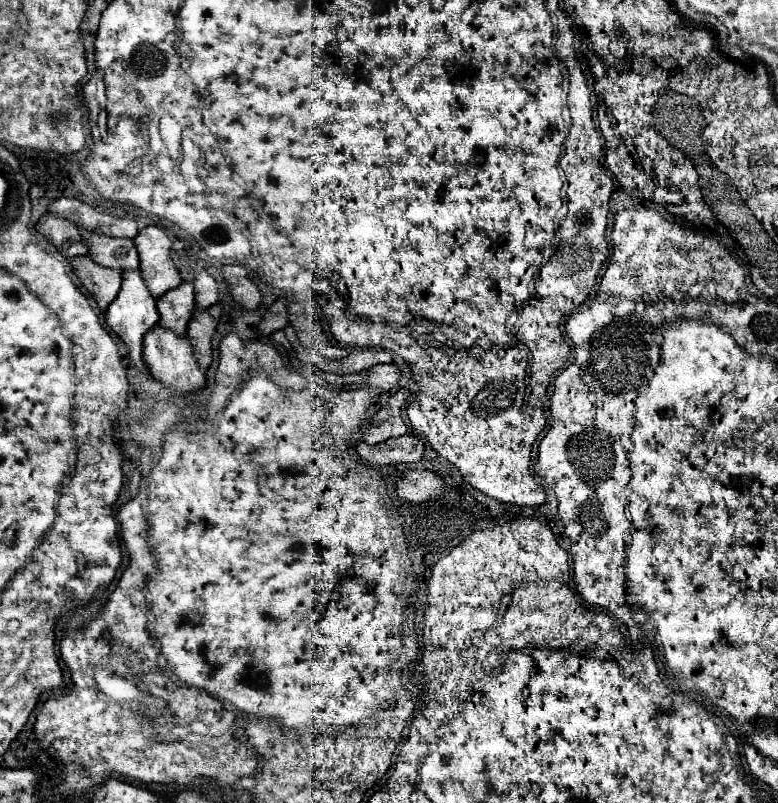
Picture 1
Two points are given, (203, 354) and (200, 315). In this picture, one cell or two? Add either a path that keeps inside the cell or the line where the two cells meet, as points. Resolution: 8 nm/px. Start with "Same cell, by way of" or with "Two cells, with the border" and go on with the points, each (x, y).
Same cell, by way of (205, 338)

